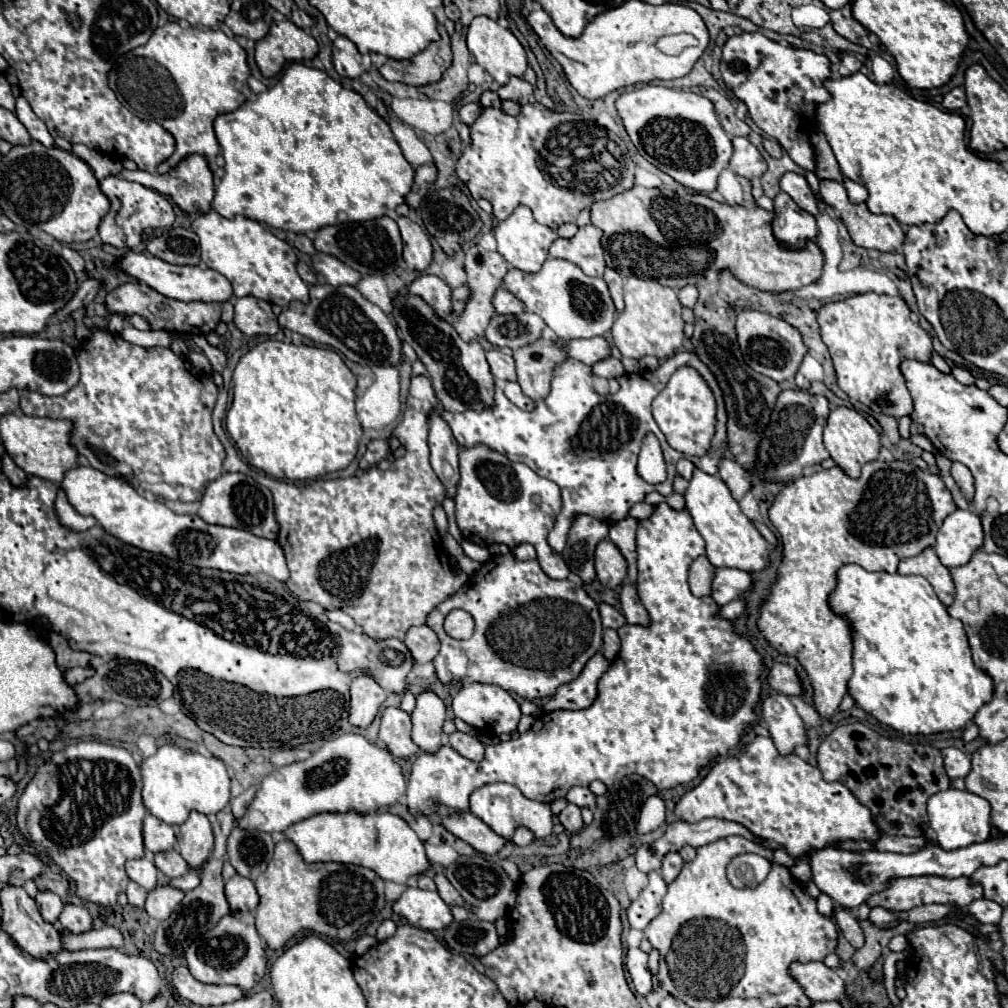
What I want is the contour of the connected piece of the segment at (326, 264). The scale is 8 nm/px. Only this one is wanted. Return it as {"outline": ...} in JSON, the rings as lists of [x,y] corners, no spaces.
{"outline":[[[317,252],[315,256],[312,256],[312,266],[316,274],[321,274],[331,286],[341,286],[341,284],[355,286],[361,280],[361,274],[357,270],[343,266],[343,262],[339,262],[331,254]]]}

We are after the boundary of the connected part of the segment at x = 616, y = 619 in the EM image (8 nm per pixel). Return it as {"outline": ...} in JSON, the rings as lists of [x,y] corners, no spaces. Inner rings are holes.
{"outline":[[[601,604],[599,610],[601,610],[601,620],[603,620],[603,626],[605,626],[605,628],[619,630],[621,626],[627,624],[627,620],[623,618],[623,614],[621,614],[619,610],[615,610],[613,606],[609,606],[609,604]]]}

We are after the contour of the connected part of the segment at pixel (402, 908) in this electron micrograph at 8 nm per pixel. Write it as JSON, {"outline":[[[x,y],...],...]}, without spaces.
{"outline":[[[409,886],[399,896],[399,900],[393,904],[393,912],[397,912],[409,924],[431,932],[439,932],[447,928],[453,920],[449,906],[441,900],[437,892],[429,892],[413,886]]]}

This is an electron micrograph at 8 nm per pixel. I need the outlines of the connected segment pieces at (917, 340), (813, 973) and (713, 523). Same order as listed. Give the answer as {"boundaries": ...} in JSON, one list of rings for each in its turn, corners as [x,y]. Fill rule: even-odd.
{"boundaries":[[[[875,292],[857,294],[845,300],[827,302],[821,306],[817,320],[821,338],[833,360],[839,388],[849,398],[867,404],[875,412],[883,412],[893,418],[909,416],[913,400],[899,372],[899,362],[905,358],[931,362],[933,346],[931,336],[919,326],[905,300]]],[[[795,962],[791,964],[791,976],[805,988],[805,994],[813,1002],[841,1002],[843,998],[847,998],[845,982],[823,962]]],[[[695,468],[689,488],[685,492],[685,506],[695,520],[695,528],[707,544],[707,558],[717,568],[737,568],[745,572],[759,572],[769,564],[769,544],[759,534],[755,524],[739,510],[737,500],[719,476],[709,476]]]]}

